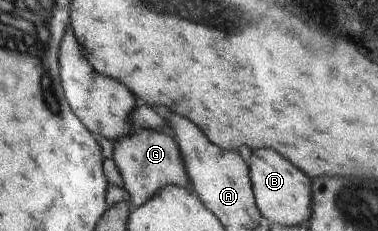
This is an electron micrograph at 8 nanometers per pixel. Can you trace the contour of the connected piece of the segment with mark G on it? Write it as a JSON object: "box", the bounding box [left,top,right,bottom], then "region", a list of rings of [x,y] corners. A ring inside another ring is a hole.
{"box":[112,129,192,207],"region":[[[134,129],[125,138],[114,142],[112,159],[123,178],[123,186],[129,193],[132,207],[145,204],[156,192],[167,185],[192,191],[180,148],[169,132]]]}

